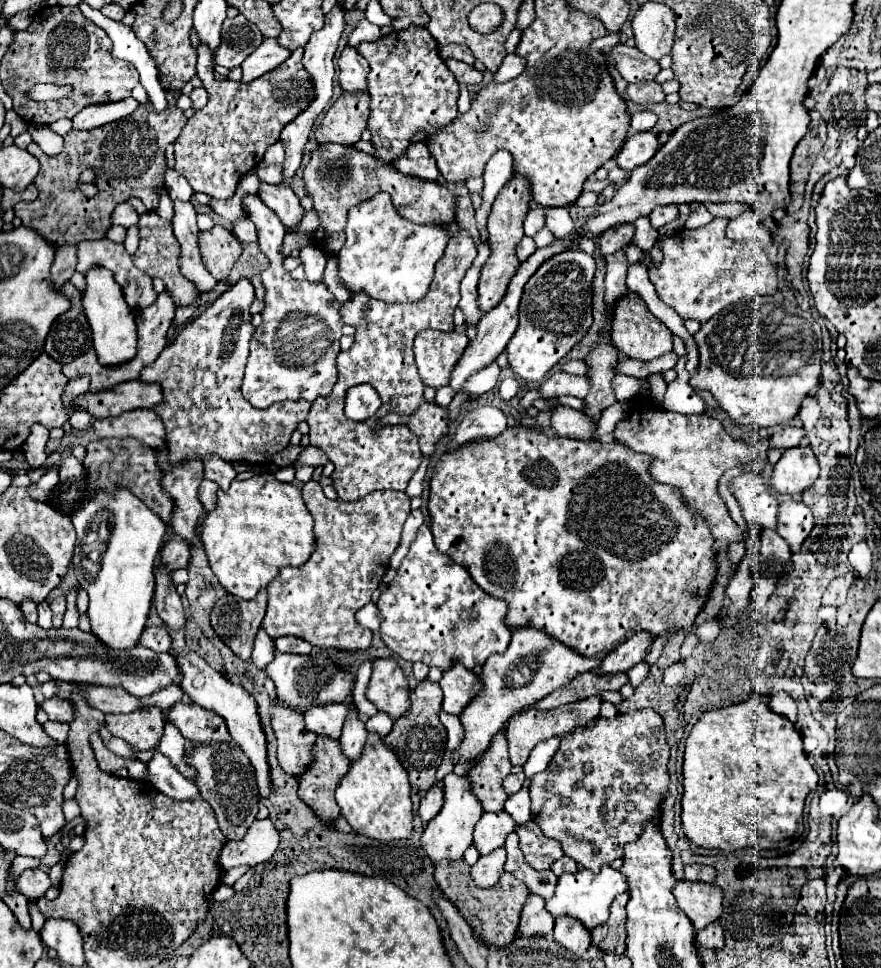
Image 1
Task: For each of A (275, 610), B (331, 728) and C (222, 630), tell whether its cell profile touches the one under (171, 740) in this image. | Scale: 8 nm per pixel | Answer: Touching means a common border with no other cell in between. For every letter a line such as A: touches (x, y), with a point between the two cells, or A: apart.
A: apart
B: apart
C: apart

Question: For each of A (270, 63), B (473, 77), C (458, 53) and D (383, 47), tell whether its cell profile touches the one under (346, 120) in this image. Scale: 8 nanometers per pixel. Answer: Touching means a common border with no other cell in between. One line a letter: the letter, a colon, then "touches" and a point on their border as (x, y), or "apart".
A: apart
B: apart
C: apart
D: touches (369, 109)

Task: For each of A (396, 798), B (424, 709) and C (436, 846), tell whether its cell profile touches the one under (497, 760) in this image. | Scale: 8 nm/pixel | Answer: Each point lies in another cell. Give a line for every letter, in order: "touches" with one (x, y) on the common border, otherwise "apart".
A: apart
B: apart
C: touches (475, 794)

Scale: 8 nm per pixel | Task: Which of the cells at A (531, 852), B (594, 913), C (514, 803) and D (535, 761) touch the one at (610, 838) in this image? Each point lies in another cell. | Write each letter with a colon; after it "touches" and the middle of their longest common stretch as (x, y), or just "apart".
A: touches (548, 836)
B: touches (591, 870)
C: touches (530, 803)
D: touches (550, 760)

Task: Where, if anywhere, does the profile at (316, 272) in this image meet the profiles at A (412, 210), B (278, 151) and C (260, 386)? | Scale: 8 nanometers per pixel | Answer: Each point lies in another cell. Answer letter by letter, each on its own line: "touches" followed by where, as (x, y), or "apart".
A: touches (319, 247)
B: apart
C: touches (314, 282)

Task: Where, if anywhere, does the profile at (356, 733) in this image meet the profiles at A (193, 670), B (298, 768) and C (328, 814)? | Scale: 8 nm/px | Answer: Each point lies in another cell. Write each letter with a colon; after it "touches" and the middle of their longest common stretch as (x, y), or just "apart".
A: apart
B: apart
C: touches (343, 752)

